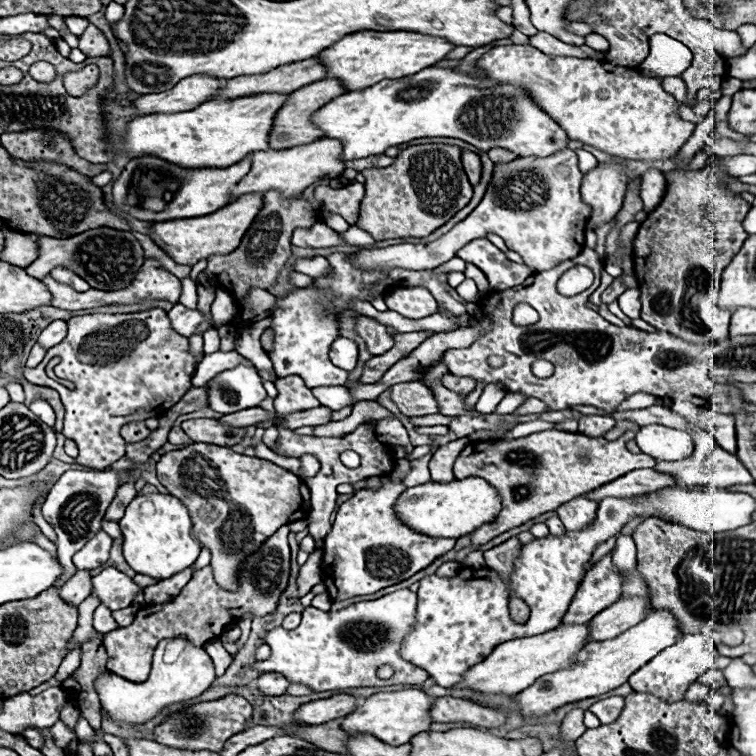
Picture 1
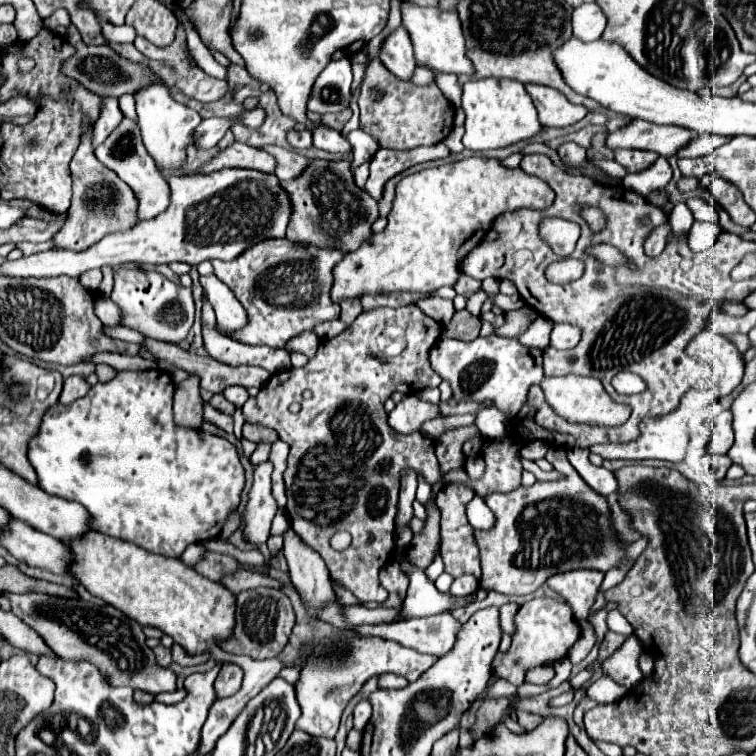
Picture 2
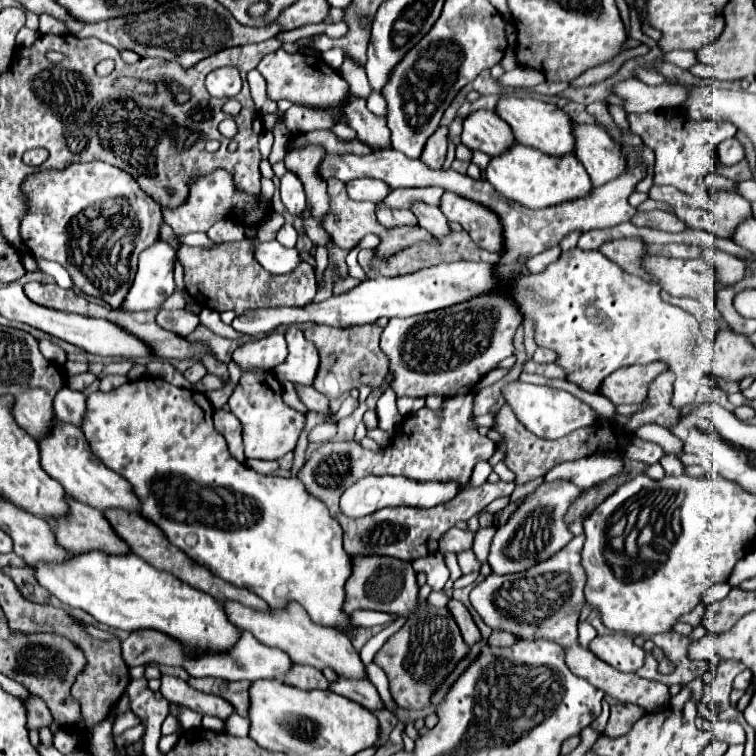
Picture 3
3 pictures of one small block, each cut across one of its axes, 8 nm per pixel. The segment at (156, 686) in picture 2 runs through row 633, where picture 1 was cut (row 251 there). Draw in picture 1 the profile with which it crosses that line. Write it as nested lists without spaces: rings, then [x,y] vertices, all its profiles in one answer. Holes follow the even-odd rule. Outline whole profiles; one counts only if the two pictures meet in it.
[[[94,228],[84,234],[60,240],[60,238],[40,238],[38,240],[38,256],[26,268],[34,278],[48,276],[56,266],[64,266],[84,278],[92,288],[98,290],[118,290],[132,282],[140,266],[144,264],[144,250],[132,232],[120,232],[112,228]]]

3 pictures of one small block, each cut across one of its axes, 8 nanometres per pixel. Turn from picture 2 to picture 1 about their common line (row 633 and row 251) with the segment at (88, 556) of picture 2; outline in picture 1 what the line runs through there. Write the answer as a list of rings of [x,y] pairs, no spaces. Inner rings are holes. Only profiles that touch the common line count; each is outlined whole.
[[[246,194],[240,196],[236,202],[230,202],[228,206],[200,218],[178,218],[176,222],[156,222],[150,226],[150,238],[160,238],[160,248],[176,262],[194,266],[200,260],[208,260],[214,254],[228,254],[236,250],[240,244],[244,232],[260,212],[262,194]]]

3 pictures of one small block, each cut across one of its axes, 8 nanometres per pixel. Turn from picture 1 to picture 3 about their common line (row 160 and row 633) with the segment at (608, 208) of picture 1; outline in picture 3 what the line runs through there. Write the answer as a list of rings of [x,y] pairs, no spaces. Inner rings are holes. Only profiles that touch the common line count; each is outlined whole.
[[[614,632],[596,636],[590,642],[590,650],[604,662],[612,664],[620,672],[636,672],[644,664],[644,650],[632,642],[632,638]]]

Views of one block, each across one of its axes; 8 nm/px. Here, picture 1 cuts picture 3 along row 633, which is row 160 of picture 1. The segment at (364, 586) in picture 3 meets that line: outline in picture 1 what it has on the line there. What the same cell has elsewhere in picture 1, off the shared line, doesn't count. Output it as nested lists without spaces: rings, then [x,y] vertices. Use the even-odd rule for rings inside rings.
[[[420,144],[402,150],[396,156],[396,162],[386,168],[368,168],[366,170],[366,196],[360,208],[358,228],[364,228],[378,240],[390,238],[424,238],[436,228],[444,226],[458,210],[462,210],[472,198],[472,184],[466,178],[466,172],[460,162],[462,148],[448,144]]]

